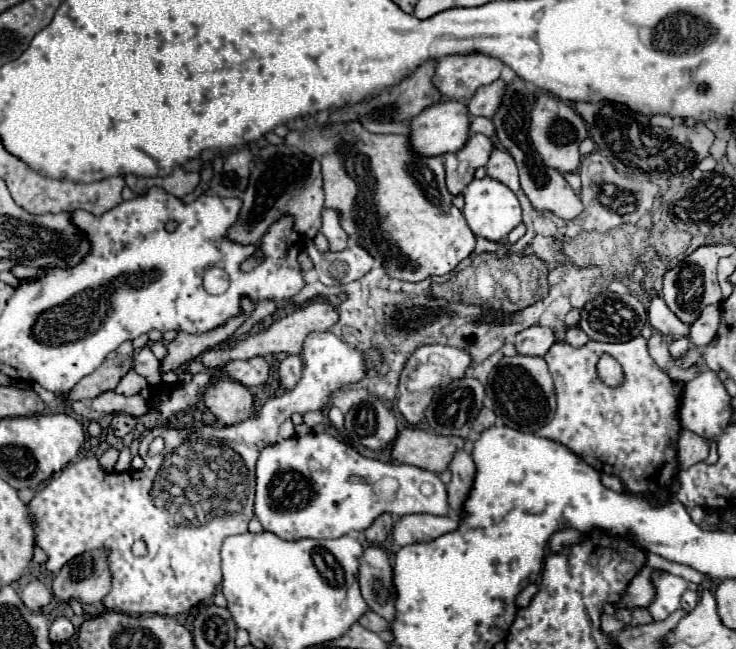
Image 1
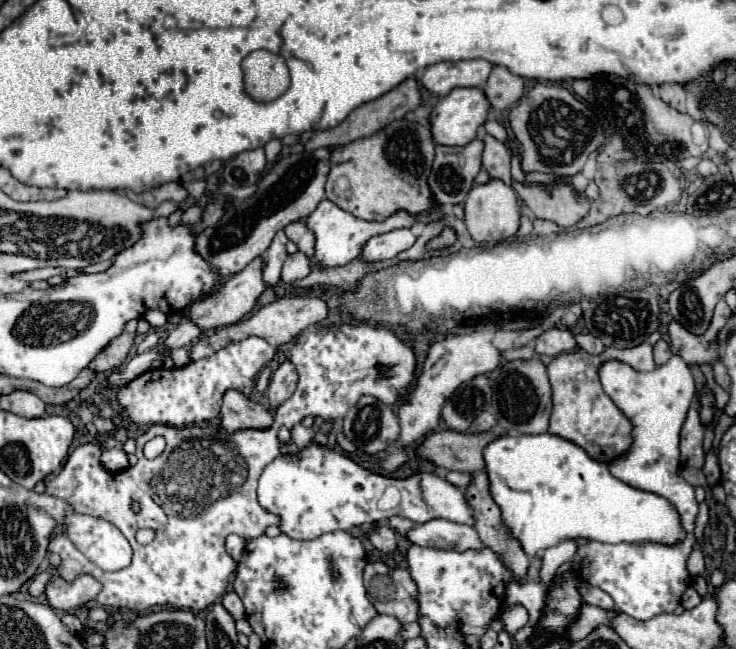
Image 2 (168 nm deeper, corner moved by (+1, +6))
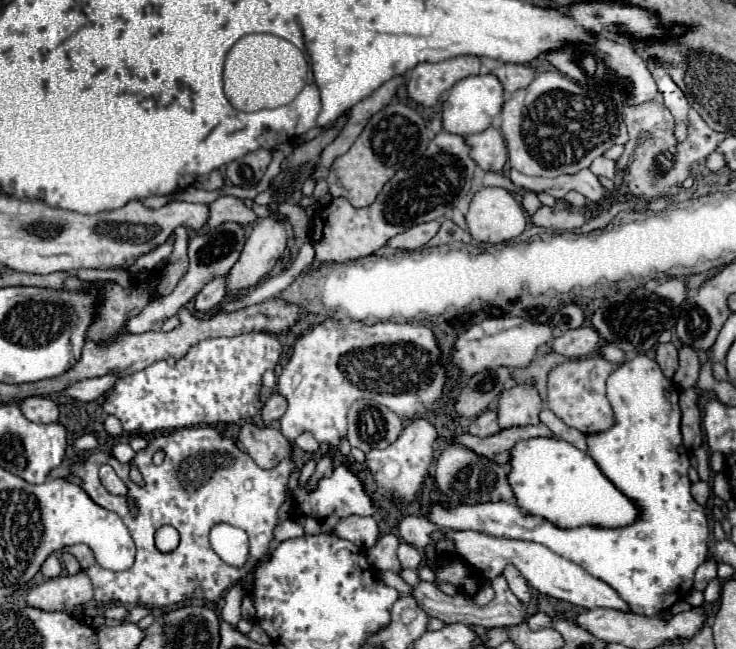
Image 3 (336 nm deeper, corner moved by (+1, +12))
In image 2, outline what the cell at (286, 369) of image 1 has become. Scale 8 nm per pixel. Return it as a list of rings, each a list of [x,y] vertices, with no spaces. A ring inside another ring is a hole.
[[[286,360],[272,374],[272,380],[270,380],[270,386],[268,386],[268,404],[270,404],[270,410],[276,410],[282,402],[286,402],[286,398],[290,398],[294,394],[296,384],[298,384],[296,368],[292,366],[292,362]]]

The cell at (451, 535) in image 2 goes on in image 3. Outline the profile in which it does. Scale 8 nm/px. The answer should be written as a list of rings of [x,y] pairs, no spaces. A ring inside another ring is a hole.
[[[442,528],[442,530],[434,530],[430,534],[430,538],[434,542],[440,540],[450,540],[454,542],[454,550],[458,556],[462,556],[466,562],[470,562],[480,576],[484,578],[494,578],[498,574],[502,574],[506,564],[514,564],[522,576],[528,580],[528,584],[532,588],[536,588],[542,594],[548,594],[552,598],[558,600],[566,600],[570,604],[582,606],[586,610],[592,608],[616,608],[616,610],[630,610],[628,604],[618,596],[618,592],[614,592],[606,582],[590,576],[586,570],[582,570],[578,564],[550,552],[546,546],[536,544],[536,542],[528,542],[528,540],[510,540],[510,538],[496,538],[496,536],[488,536],[484,532],[474,532],[474,530],[450,530],[450,528]]]

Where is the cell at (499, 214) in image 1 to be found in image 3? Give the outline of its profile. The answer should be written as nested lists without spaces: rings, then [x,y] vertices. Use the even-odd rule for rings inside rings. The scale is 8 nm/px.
[[[484,186],[472,194],[470,208],[466,212],[466,224],[474,240],[498,244],[498,242],[508,242],[518,234],[522,234],[522,230],[526,228],[526,216],[522,206],[512,198],[512,194],[506,188]]]

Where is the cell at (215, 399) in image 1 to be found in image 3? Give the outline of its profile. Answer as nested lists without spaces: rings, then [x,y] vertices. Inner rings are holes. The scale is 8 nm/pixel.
[[[244,422],[238,432],[238,442],[260,468],[272,468],[278,464],[278,460],[292,454],[292,444],[280,434],[276,426]]]

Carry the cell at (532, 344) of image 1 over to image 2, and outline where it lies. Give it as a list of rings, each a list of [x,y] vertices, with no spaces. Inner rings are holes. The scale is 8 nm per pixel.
[[[552,328],[546,330],[538,340],[536,340],[536,352],[546,354],[546,356],[558,356],[562,352],[576,350],[576,338],[570,330],[566,328]]]

